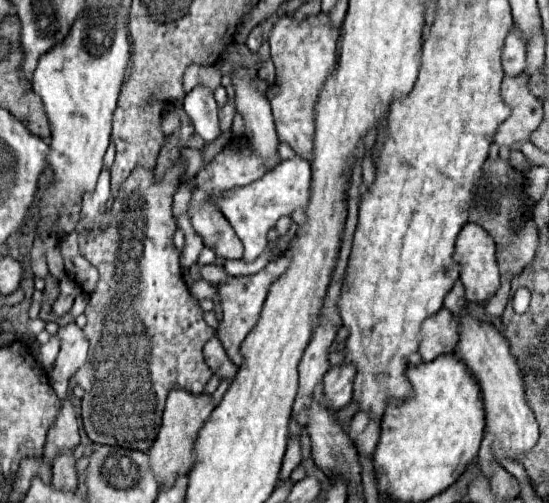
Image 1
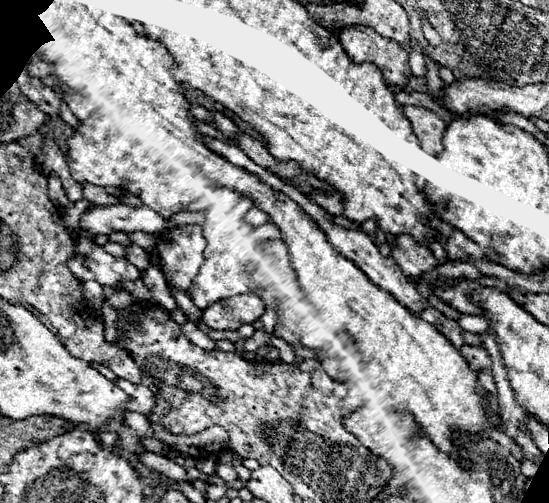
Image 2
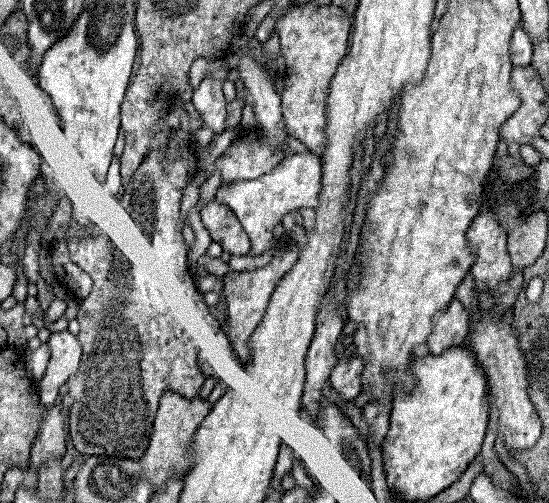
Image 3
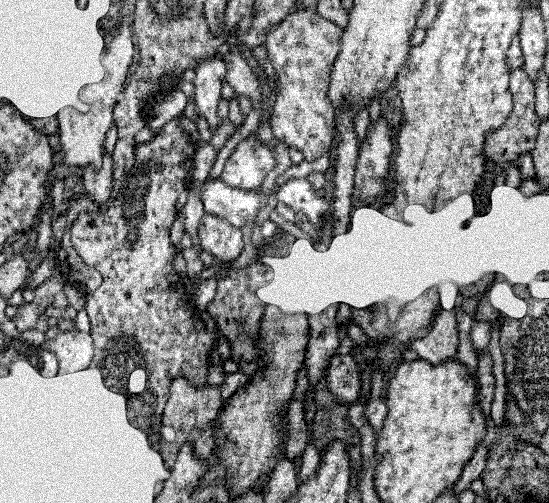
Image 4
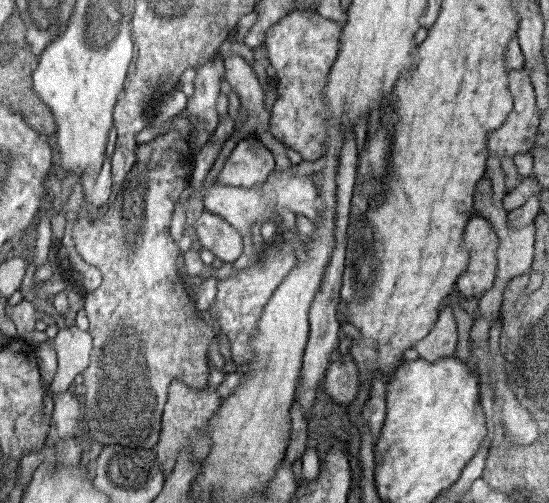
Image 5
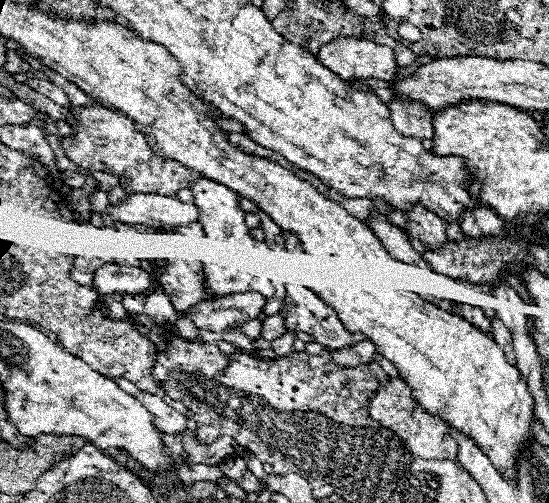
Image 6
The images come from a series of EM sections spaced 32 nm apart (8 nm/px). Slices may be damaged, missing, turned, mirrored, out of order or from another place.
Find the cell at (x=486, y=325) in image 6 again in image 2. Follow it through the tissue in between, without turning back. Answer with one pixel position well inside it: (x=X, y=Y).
(x=451, y=329)

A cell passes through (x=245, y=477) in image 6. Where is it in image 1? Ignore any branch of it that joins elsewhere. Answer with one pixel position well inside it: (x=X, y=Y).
(x=63, y=305)

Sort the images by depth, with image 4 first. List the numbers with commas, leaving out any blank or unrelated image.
4, 5, 2, 3, 1, 6

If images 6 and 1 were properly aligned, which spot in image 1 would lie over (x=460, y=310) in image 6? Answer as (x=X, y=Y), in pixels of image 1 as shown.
(x=290, y=445)

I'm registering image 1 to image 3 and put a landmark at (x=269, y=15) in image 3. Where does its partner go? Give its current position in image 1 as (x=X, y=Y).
(x=259, y=23)

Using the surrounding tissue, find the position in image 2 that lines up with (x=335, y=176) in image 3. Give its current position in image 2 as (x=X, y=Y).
(x=229, y=175)

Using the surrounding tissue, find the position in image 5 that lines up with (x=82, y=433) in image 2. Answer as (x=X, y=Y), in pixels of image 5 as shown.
(x=48, y=156)

